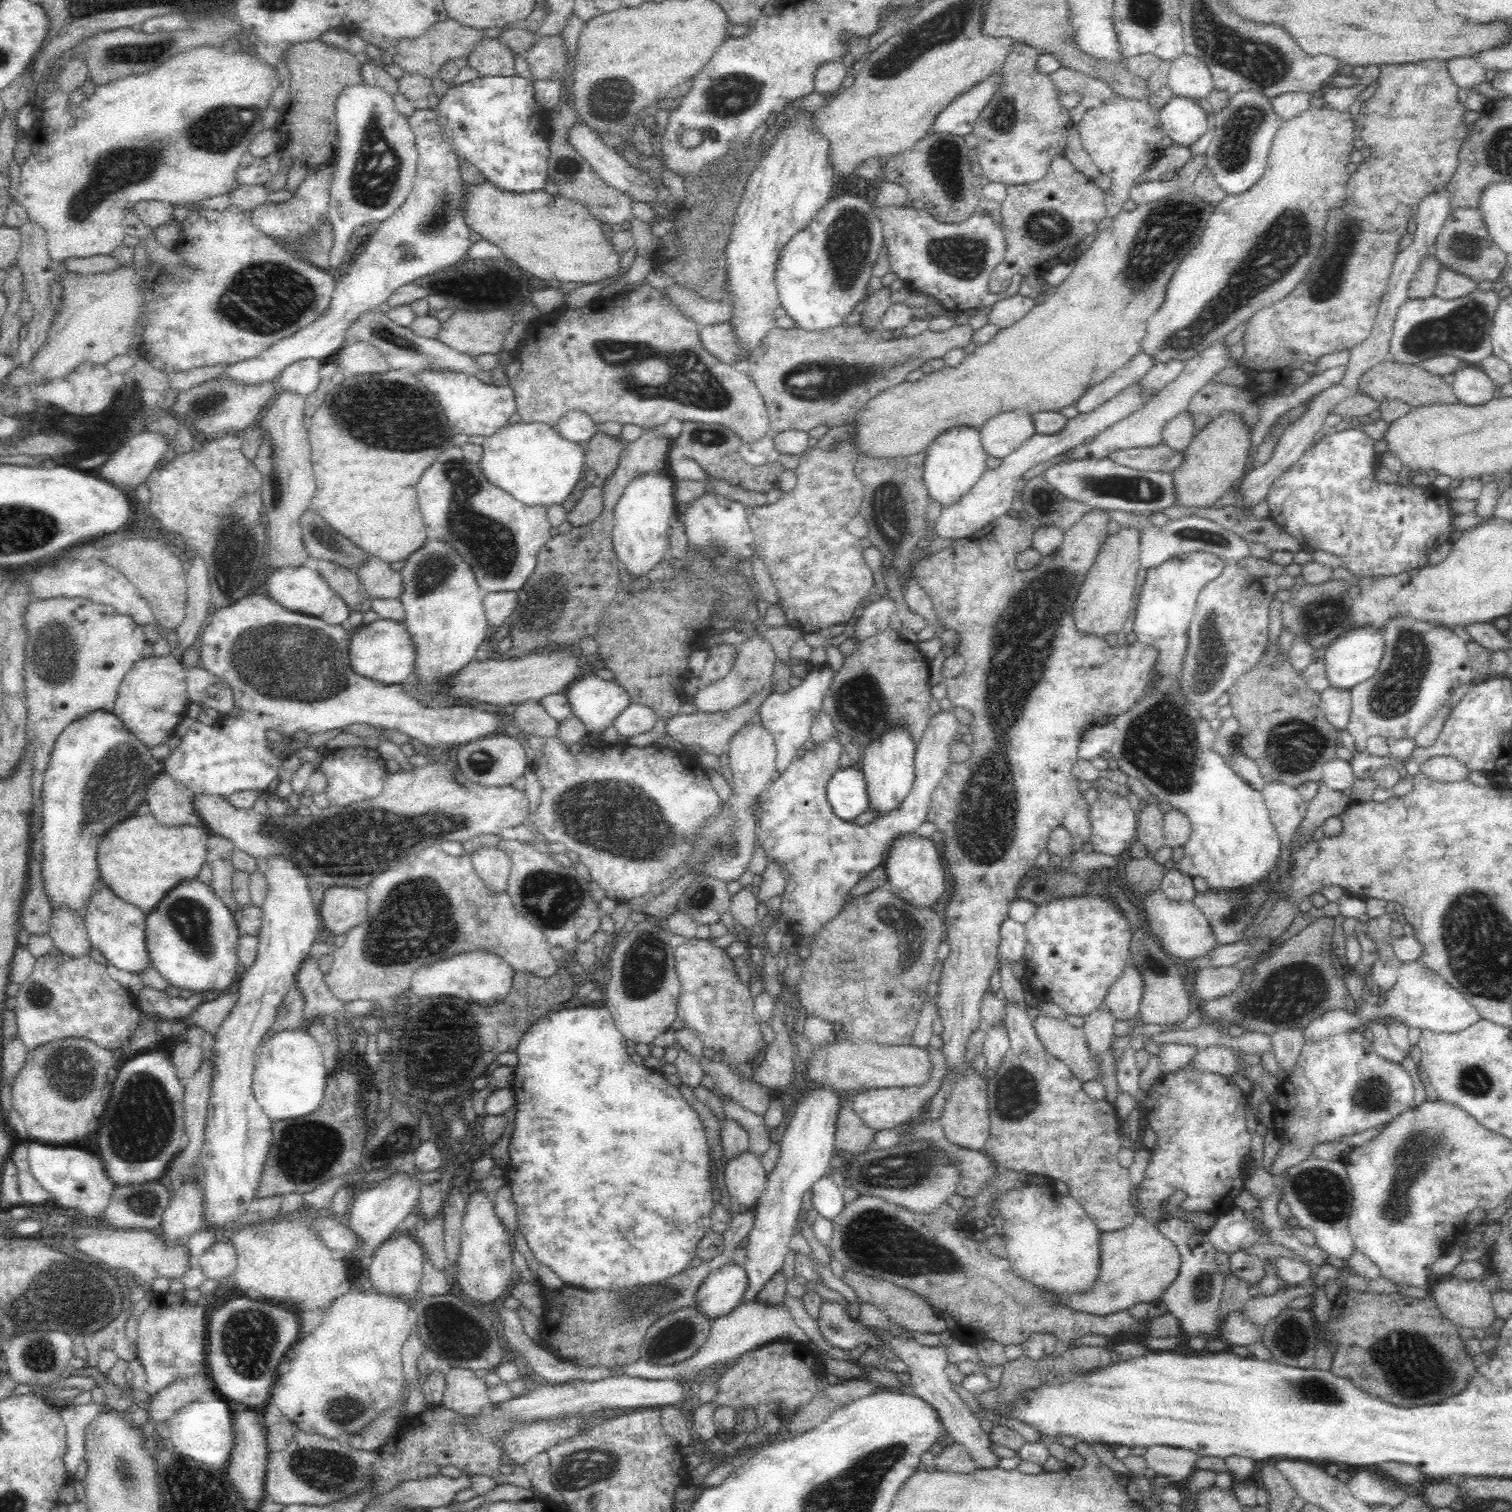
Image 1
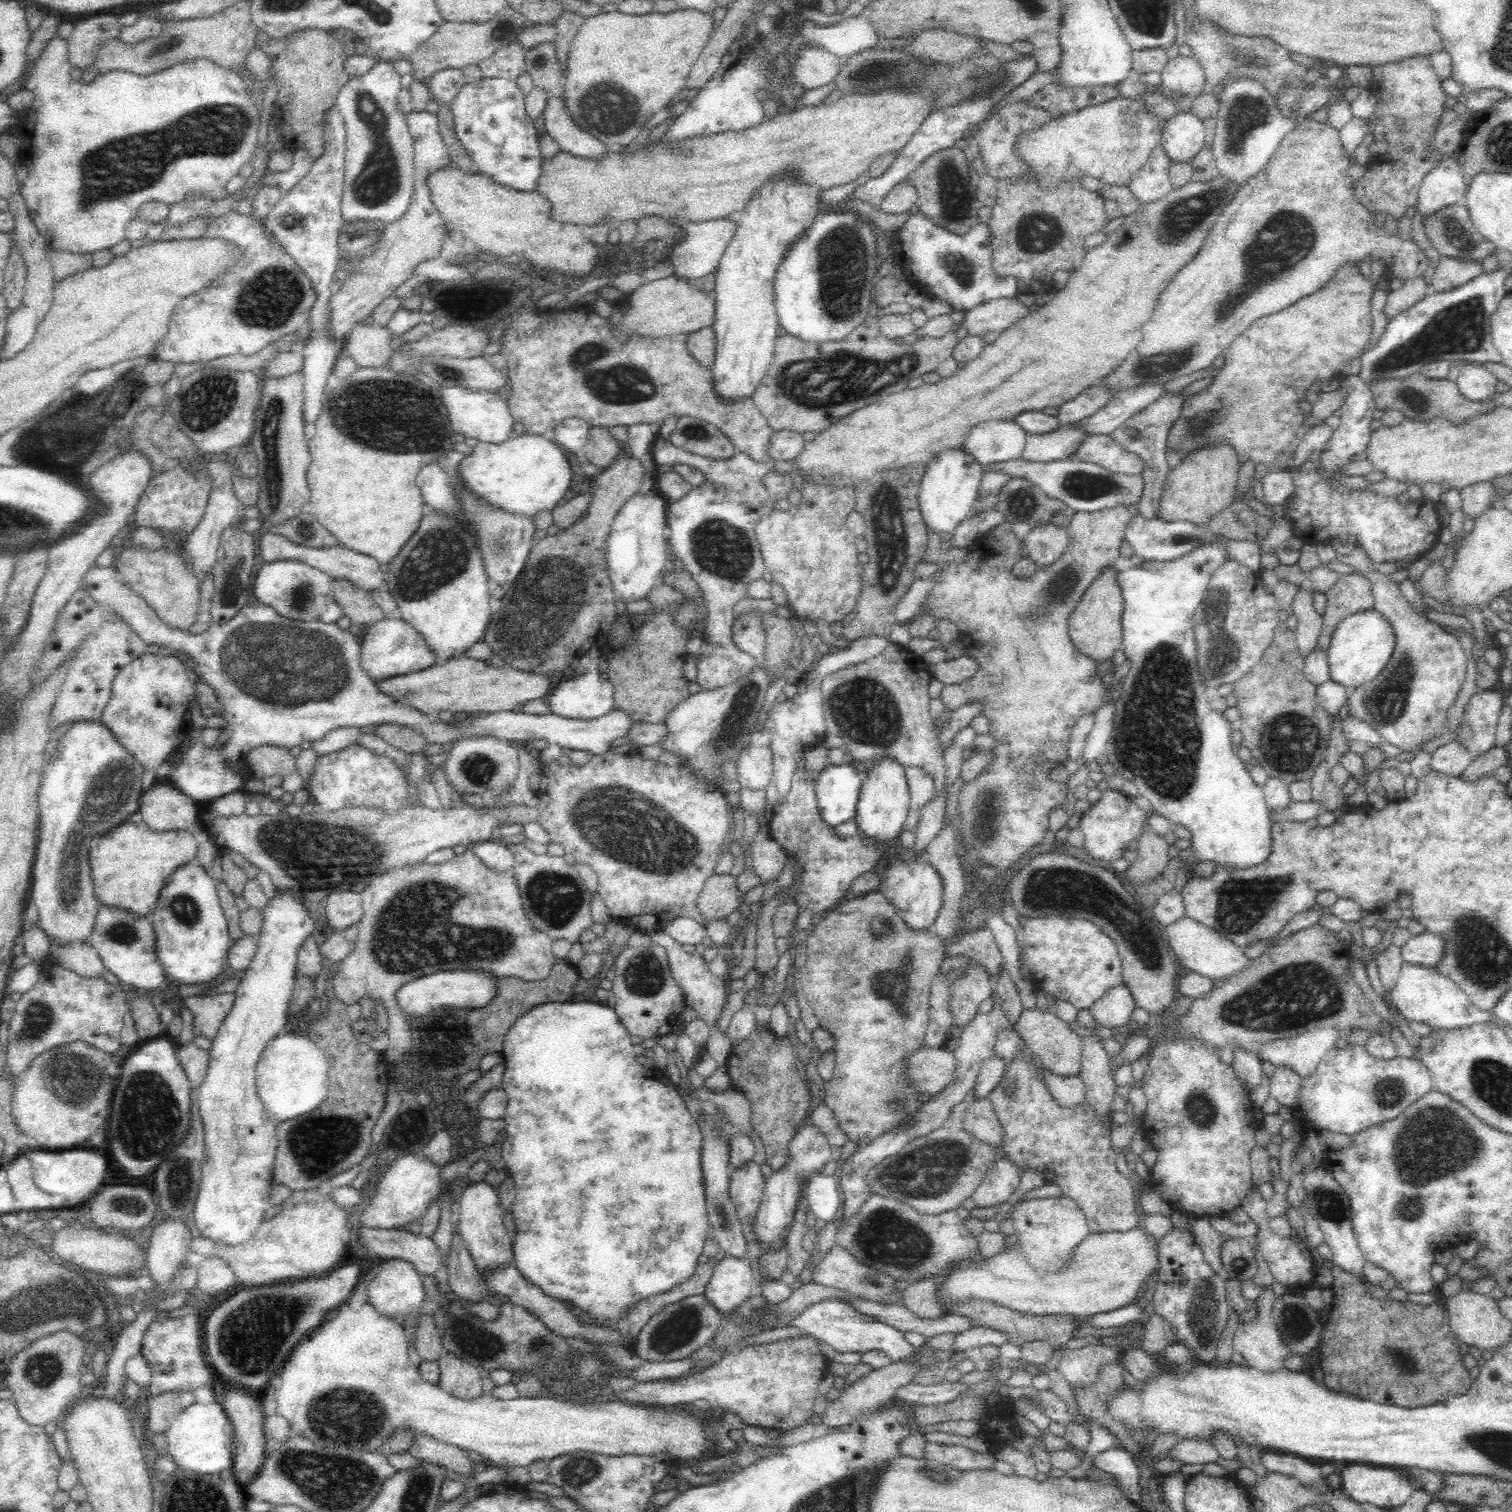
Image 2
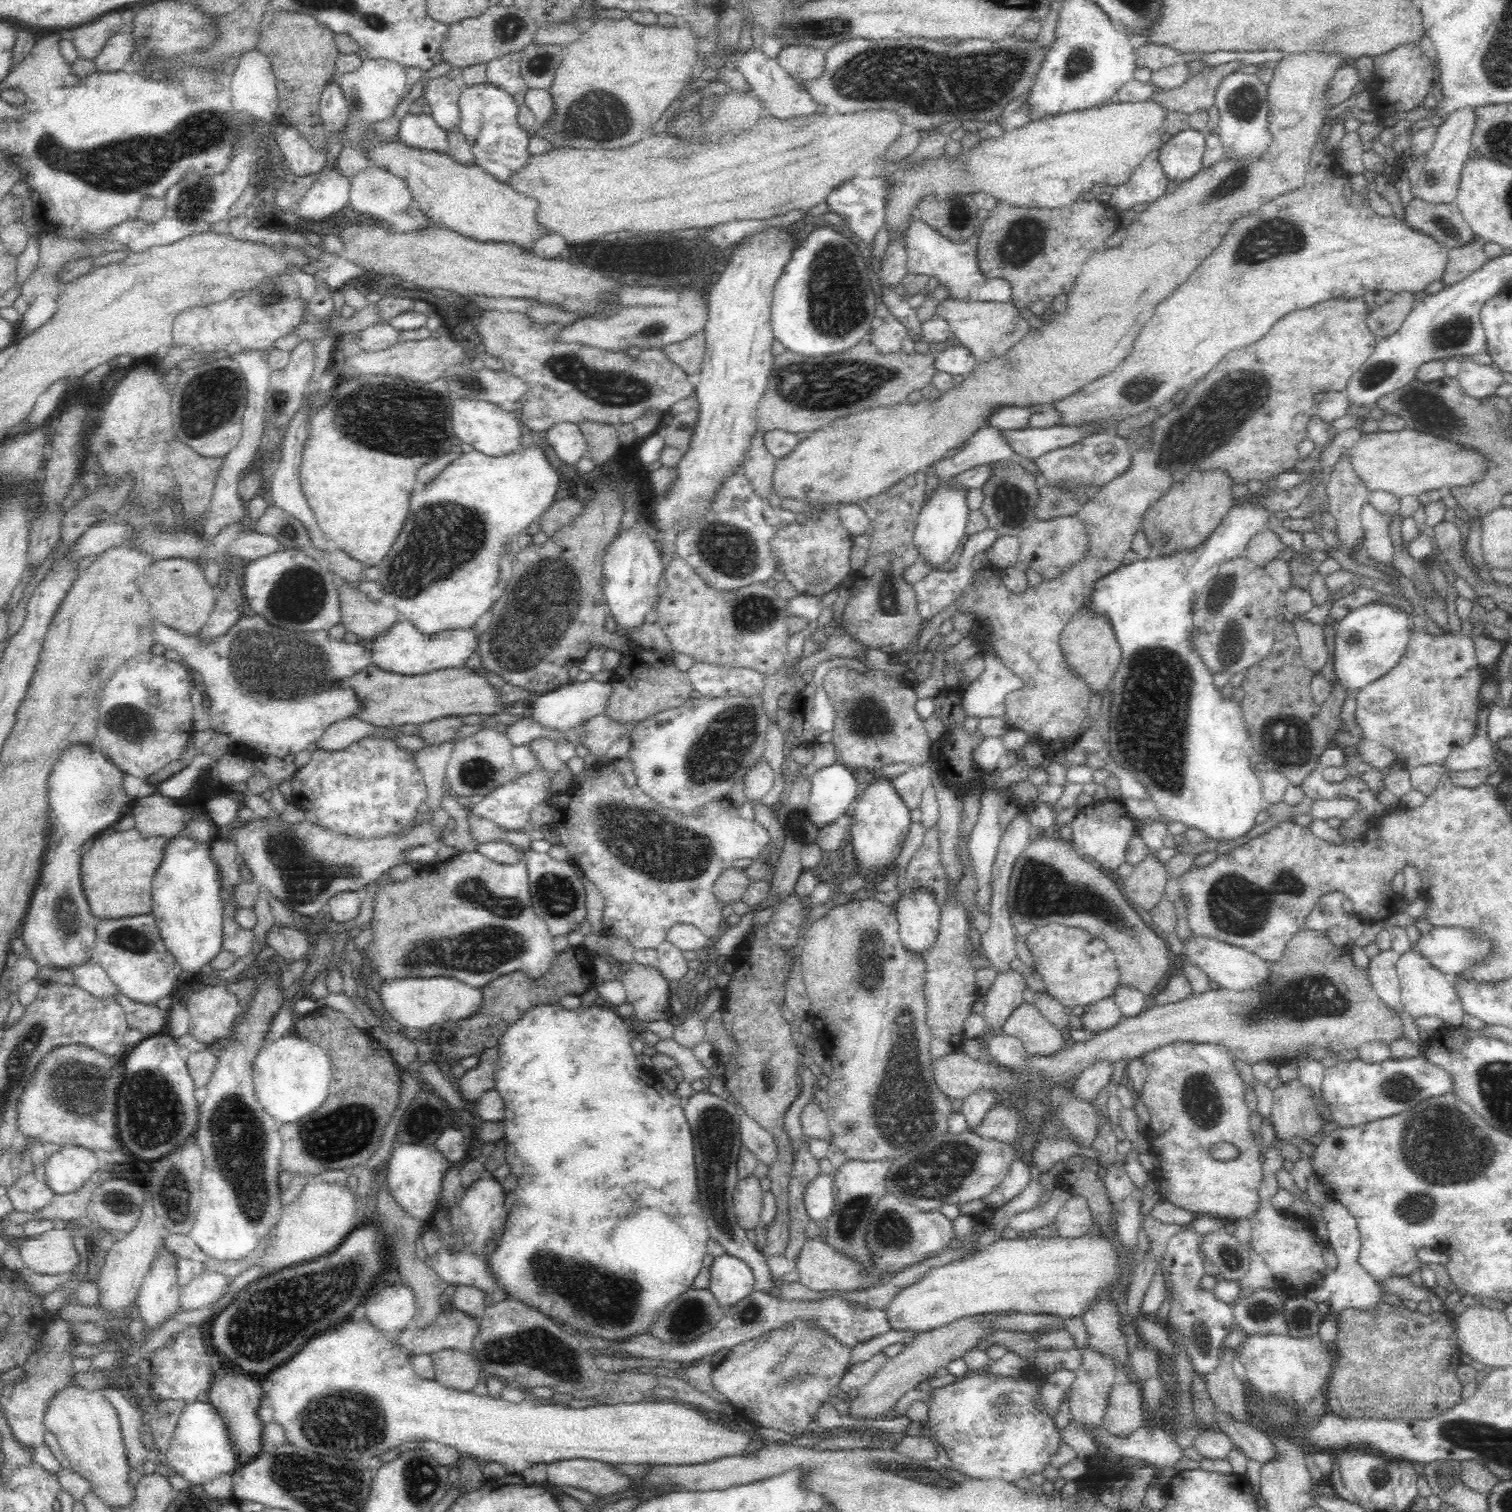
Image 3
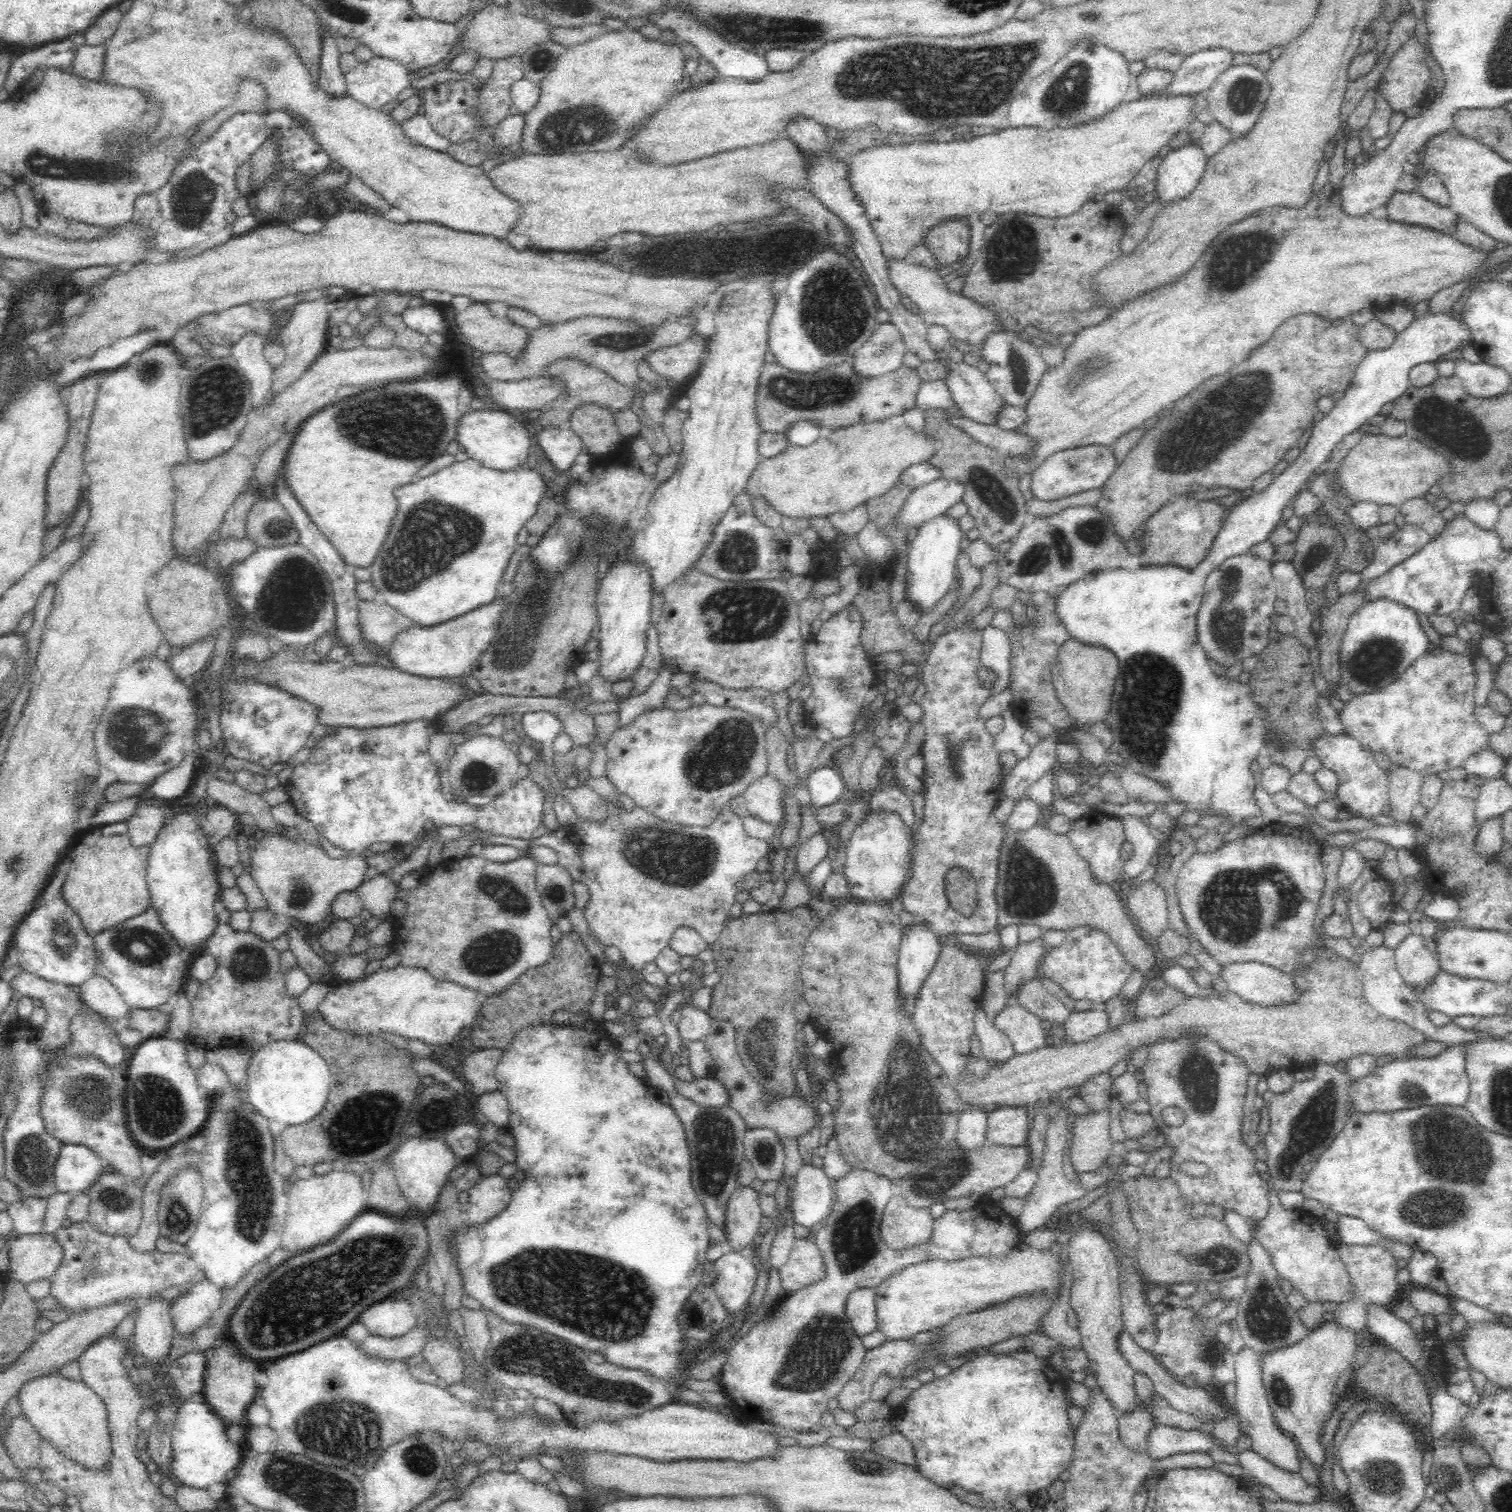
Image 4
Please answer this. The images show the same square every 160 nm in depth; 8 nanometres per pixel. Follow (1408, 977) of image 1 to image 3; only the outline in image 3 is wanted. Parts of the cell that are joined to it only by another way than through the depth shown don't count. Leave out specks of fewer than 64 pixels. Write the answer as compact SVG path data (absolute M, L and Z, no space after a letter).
M1412 950L1401 956L1396 963L1396 969L1400 982L1400 1004L1404 1011L1414 1019L1420 1016L1434 1016L1446 1022L1448 1027L1462 1025L1462 1018L1466 1016L1466 1007L1451 976L1438 972L1428 961Z

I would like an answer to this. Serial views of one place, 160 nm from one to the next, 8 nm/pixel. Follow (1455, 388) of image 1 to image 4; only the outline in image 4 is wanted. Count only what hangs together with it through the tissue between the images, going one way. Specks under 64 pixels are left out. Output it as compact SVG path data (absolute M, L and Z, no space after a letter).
M1457 358L1455 360L1454 377L1462 383L1464 390L1473 397L1495 397L1506 393L1511 384L1507 370L1492 366L1481 360L1479 363Z

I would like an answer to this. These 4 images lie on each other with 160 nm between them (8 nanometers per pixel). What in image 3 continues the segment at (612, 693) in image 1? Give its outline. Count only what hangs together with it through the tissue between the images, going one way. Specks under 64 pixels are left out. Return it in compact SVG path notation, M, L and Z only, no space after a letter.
M585 675L578 680L558 685L552 690L538 694L534 706L529 706L530 714L544 725L556 729L580 726L592 721L596 716L603 714L611 697L612 685L610 682L594 680L590 675Z

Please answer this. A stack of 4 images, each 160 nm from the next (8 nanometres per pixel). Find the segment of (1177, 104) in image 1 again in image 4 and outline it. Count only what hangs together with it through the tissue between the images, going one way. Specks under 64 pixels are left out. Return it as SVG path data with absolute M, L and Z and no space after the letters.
M1188 141L1164 155L1158 169L1155 196L1161 205L1187 195L1202 178L1208 162L1200 144Z

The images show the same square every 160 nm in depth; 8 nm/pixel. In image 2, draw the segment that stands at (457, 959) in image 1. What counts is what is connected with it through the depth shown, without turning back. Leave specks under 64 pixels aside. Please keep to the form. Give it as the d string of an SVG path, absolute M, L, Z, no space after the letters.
M444 970L444 972L434 972L426 974L422 978L416 978L400 988L398 1005L406 1014L428 1014L432 1006L452 1007L468 1006L468 1008L485 1007L494 1000L499 992L499 976L493 972L481 972L481 970Z

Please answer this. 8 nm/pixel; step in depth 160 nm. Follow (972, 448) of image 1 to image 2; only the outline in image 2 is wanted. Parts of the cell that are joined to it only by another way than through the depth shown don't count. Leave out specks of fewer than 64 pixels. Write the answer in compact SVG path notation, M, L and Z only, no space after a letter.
M962 445L942 448L930 462L926 462L924 476L920 482L919 504L930 530L946 538L955 526L968 518L970 506L978 497L985 468L986 466L980 464Z

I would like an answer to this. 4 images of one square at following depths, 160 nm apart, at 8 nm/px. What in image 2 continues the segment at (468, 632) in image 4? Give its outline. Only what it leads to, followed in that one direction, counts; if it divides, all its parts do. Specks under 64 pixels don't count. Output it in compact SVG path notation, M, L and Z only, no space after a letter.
M384 618L370 624L359 649L359 663L364 672L379 682L422 670L436 662L421 634L400 618Z

